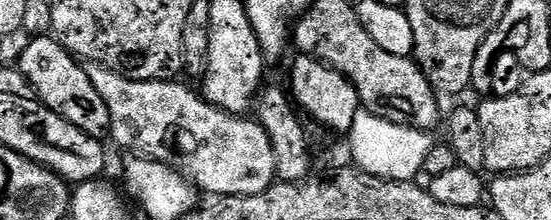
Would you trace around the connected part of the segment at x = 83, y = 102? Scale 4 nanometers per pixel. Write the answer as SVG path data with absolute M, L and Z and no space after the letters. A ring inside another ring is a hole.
M49 34L32 37L28 42L30 44L21 52L19 71L24 74L26 82L33 87L37 99L42 100L55 114L71 122L71 126L79 126L83 134L104 141L109 136L111 114L99 90L91 86L91 78L87 78L78 57L68 52Z

